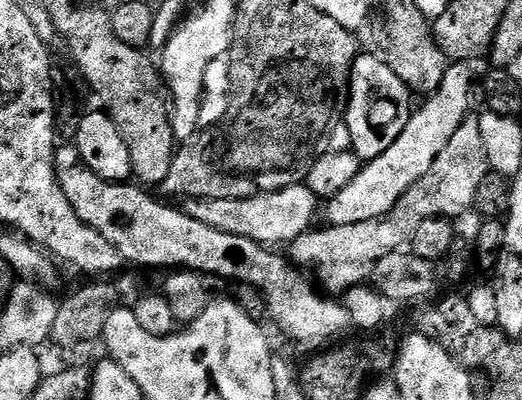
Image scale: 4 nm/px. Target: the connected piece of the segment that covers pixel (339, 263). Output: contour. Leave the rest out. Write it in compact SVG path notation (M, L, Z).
M467 120L458 128L455 136L451 136L447 148L443 148L443 152L435 156L435 164L427 168L427 176L415 180L415 184L411 184L411 188L403 192L391 212L375 220L363 220L354 226L326 225L325 230L311 228L306 234L299 235L294 242L288 243L287 257L298 268L314 270L317 273L316 285L326 295L344 296L349 289L366 285L372 279L375 264L379 264L383 256L398 253L404 247L401 246L404 242L405 245L412 243L415 228L419 228L423 220L457 220L460 214L470 213L479 183L483 176L490 173L481 123Z

